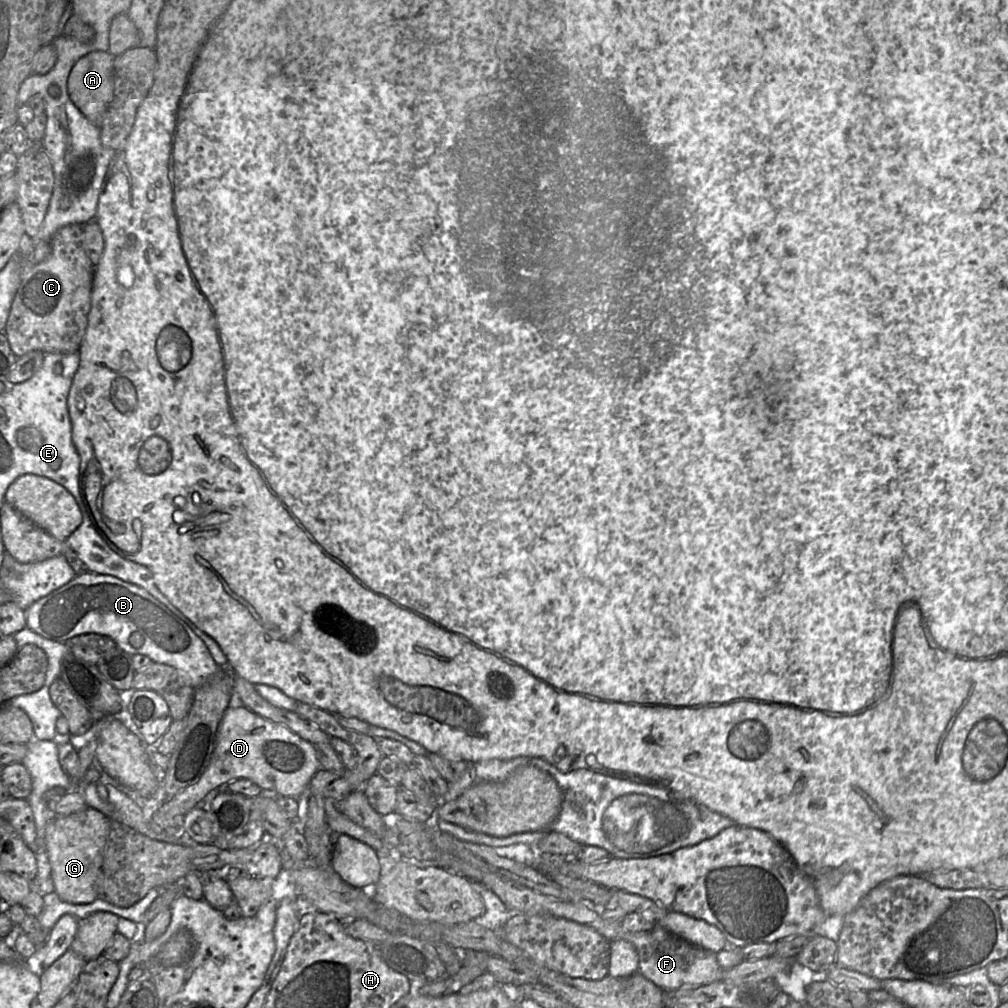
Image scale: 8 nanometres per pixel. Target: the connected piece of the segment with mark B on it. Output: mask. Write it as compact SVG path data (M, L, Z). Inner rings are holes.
M89 571L76 575L61 588L33 603L25 610L25 614L26 627L46 639L64 643L73 637L87 633L109 636L116 642L117 648L131 656L142 654L149 657L153 663L175 668L184 682L194 689L204 685L222 669L213 660L205 643L184 621L142 587L111 575Z

